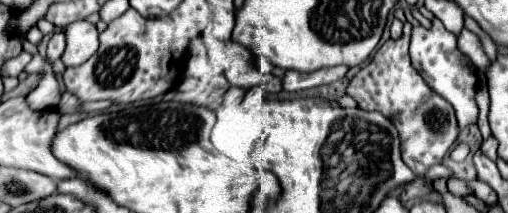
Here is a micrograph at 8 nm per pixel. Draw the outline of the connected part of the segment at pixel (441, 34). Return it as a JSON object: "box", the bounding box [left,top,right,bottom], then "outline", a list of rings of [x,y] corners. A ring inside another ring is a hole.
{"box":[411,20,477,128],"outline":[[[433,20],[433,26],[427,30],[423,26],[413,28],[411,34],[411,62],[413,68],[423,76],[423,80],[439,94],[443,96],[455,110],[457,122],[461,128],[477,122],[477,104],[475,104],[475,92],[477,92],[477,78],[473,72],[465,66],[465,56],[457,50],[457,36],[451,34],[441,20]]]}

